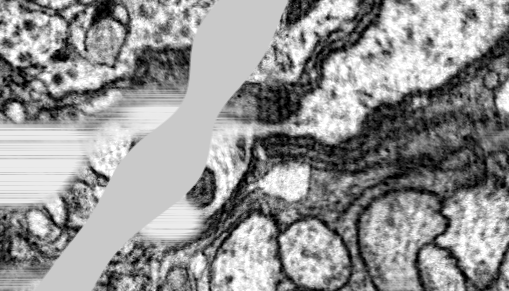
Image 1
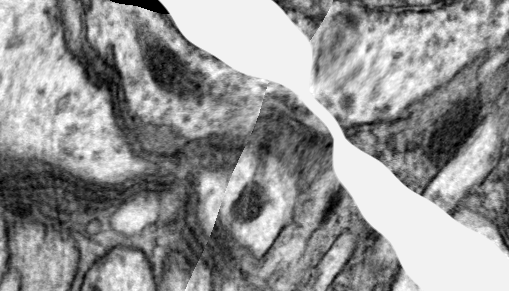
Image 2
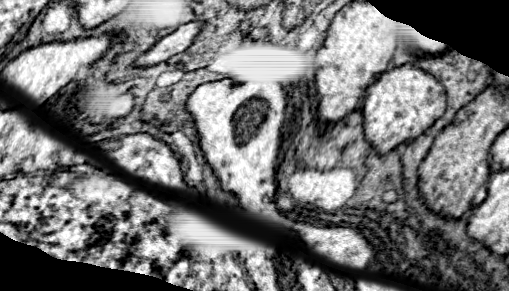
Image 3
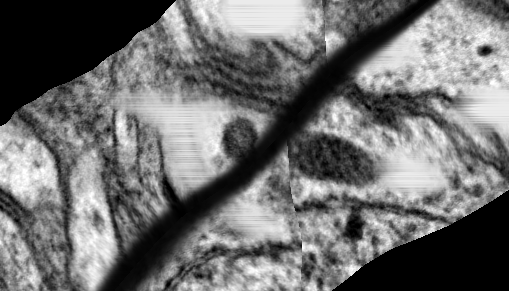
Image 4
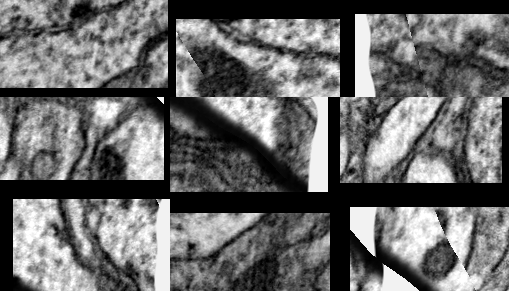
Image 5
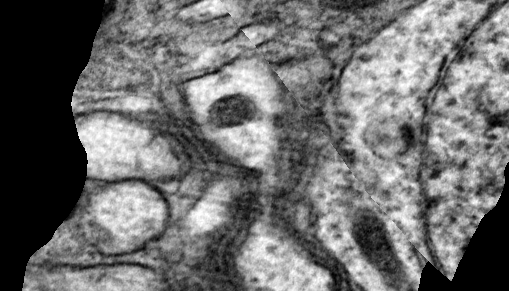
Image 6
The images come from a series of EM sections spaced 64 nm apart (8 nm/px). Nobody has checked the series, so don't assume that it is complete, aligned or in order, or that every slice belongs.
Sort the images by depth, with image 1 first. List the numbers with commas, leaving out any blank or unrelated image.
1, 3, 6, 2, 4, 5

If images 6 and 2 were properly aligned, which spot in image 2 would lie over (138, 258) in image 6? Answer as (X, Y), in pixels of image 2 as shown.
(86, 256)

